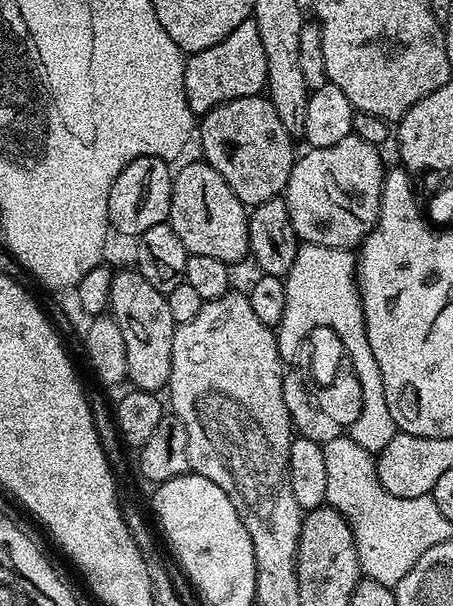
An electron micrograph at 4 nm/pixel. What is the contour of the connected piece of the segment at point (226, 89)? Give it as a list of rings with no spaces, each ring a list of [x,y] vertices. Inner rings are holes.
[[[253,18],[240,22],[224,42],[216,42],[216,46],[208,46],[208,50],[187,55],[185,61],[184,94],[198,118],[229,100],[259,95],[266,86],[268,62],[264,58],[264,42],[260,42],[260,30],[256,30]]]

